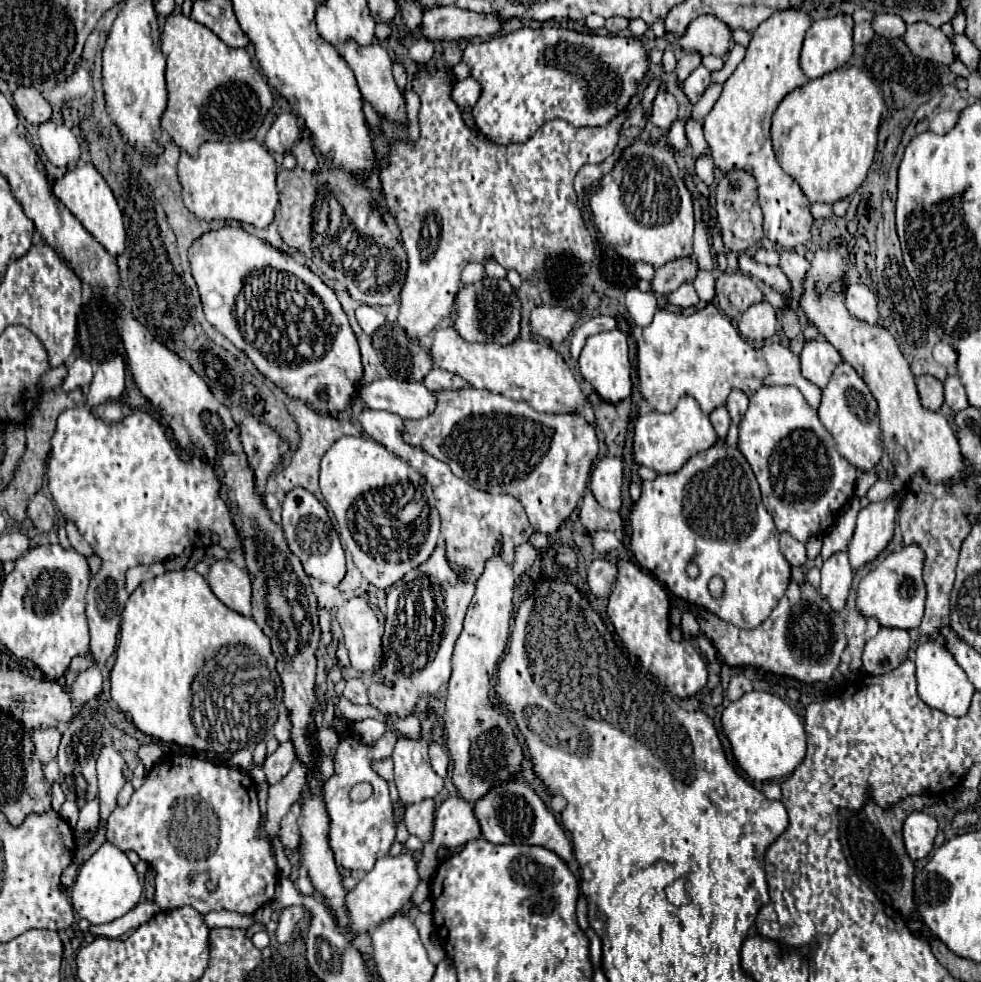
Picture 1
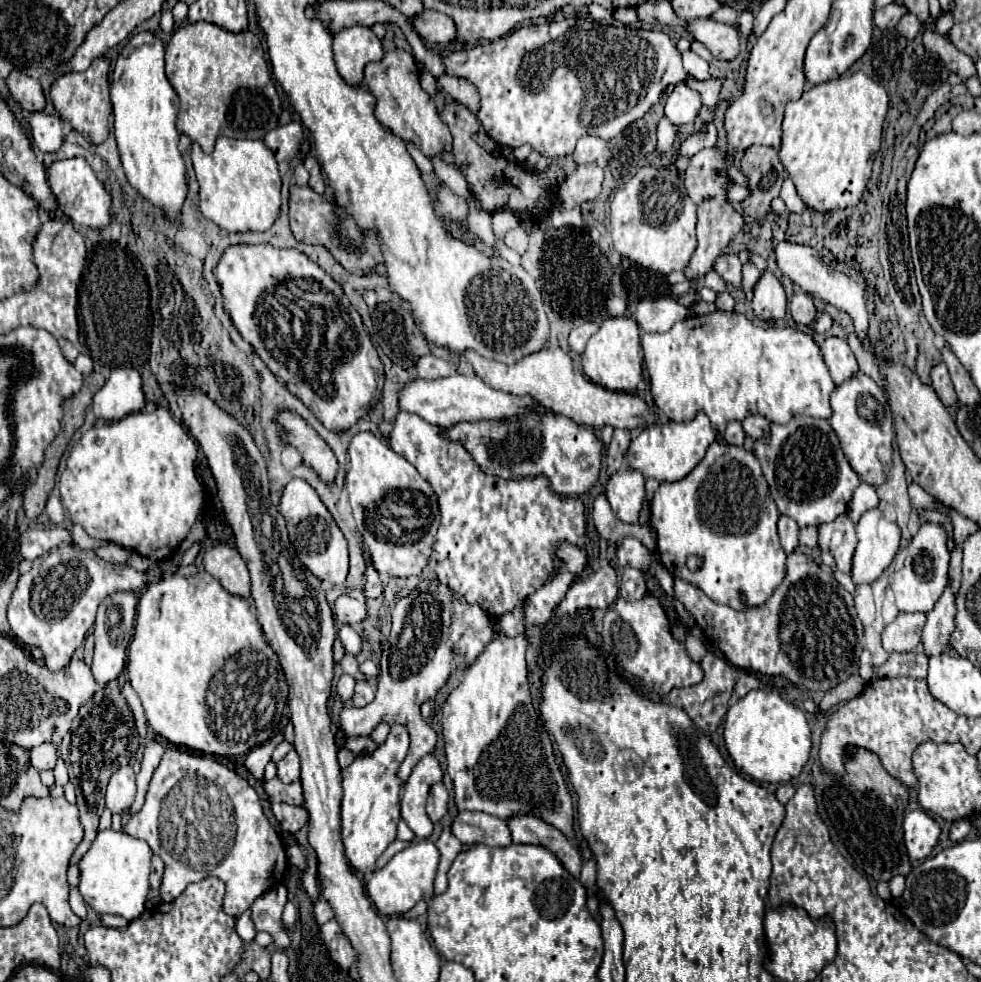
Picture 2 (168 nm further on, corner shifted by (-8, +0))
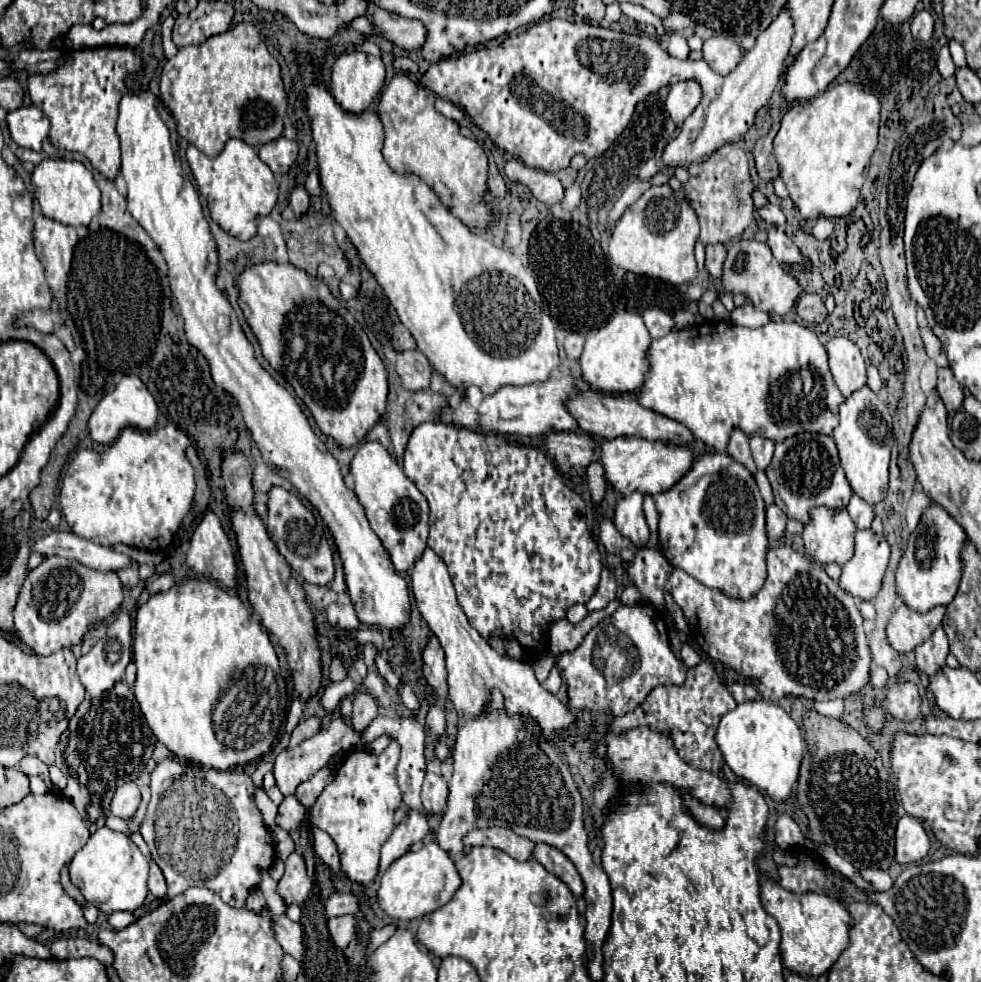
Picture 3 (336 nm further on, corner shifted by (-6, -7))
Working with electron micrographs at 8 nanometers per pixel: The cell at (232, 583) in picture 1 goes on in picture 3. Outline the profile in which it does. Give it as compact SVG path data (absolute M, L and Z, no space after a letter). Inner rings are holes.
M206 512L194 530L186 564L194 572L212 576L226 588L236 588L236 558L232 554L230 540L220 526L220 520L212 512Z

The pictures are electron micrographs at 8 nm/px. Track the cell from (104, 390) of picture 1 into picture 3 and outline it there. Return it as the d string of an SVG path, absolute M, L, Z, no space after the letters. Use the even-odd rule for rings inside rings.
M124 376L116 384L116 388L98 402L98 406L94 408L94 412L90 416L88 428L90 428L90 436L94 442L110 444L120 434L122 428L132 426L138 430L150 430L150 428L154 428L156 420L158 420L158 406L154 402L152 394L148 392L148 388L142 384L142 380L138 376Z

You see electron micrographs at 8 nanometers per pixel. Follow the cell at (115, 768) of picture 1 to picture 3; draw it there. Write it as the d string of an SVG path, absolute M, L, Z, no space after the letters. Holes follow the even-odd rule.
M126 782L126 784L116 788L114 798L110 802L110 812L114 816L118 816L118 818L128 820L128 818L134 816L138 804L140 804L140 790L138 790L138 786L134 782Z

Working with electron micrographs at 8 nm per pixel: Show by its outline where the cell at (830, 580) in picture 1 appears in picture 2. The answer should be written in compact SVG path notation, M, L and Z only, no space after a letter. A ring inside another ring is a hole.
M846 513L818 527L818 547L830 551L830 555L836 561L836 567L842 573L850 573L856 541L858 539L856 539L854 523Z

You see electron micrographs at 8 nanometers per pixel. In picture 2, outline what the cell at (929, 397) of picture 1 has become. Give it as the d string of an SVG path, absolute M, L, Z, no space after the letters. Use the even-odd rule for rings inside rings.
M938 363L932 369L932 387L934 387L934 391L938 393L938 397L942 399L942 403L946 407L950 407L950 405L954 405L958 401L954 385L952 385L952 379L950 379L948 369L944 367L944 363Z

